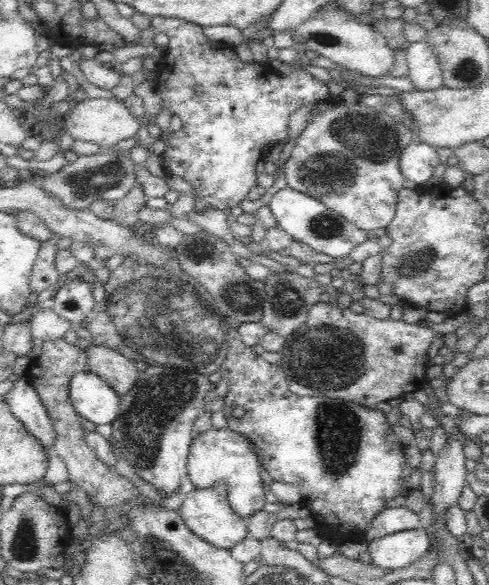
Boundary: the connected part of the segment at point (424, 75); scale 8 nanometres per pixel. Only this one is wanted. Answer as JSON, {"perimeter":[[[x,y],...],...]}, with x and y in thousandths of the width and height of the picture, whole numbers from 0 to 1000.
{"perimeter":[[[865,68],[830,80],[828,126],[843,145],[857,156],[892,156],[910,149],[892,92],[875,74]]]}

